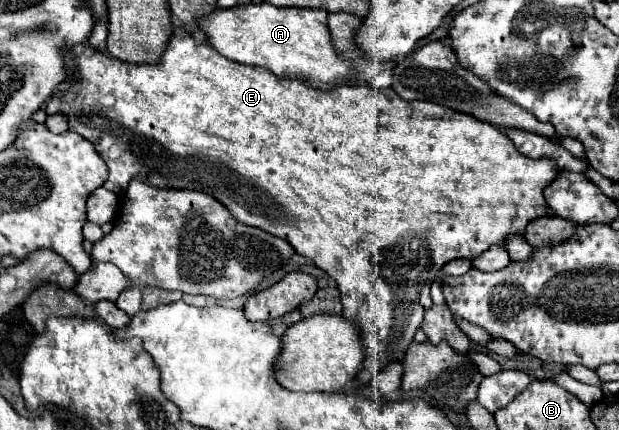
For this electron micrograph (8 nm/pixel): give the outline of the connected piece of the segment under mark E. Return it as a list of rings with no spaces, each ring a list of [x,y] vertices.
[[[177,27],[161,57],[161,63],[157,65],[123,63],[101,51],[91,51],[91,57],[89,53],[81,53],[77,55],[77,61],[79,81],[67,87],[67,91],[53,95],[53,99],[49,99],[47,103],[47,113],[65,113],[69,117],[69,127],[73,127],[73,131],[95,145],[97,153],[105,159],[109,167],[109,177],[103,187],[113,191],[115,195],[123,195],[131,177],[143,177],[155,187],[197,189],[221,201],[237,221],[261,227],[263,231],[269,231],[271,235],[289,241],[299,255],[311,259],[319,269],[335,279],[341,291],[343,319],[357,325],[357,329],[361,331],[361,343],[367,347],[369,359],[365,359],[363,369],[355,375],[355,387],[371,383],[391,361],[403,361],[415,331],[421,327],[425,309],[431,307],[431,297],[423,297],[421,289],[427,289],[429,283],[437,279],[445,263],[453,259],[473,259],[487,251],[491,245],[499,245],[505,249],[507,235],[525,235],[525,227],[531,221],[539,217],[555,217],[553,209],[543,197],[543,189],[557,177],[553,161],[533,161],[517,153],[509,137],[505,137],[505,133],[501,133],[497,127],[431,101],[405,101],[397,97],[391,87],[375,89],[371,85],[337,85],[329,91],[315,89],[299,79],[281,79],[267,69],[233,63],[231,59],[217,53],[211,45],[195,45],[193,37],[185,29]]]

